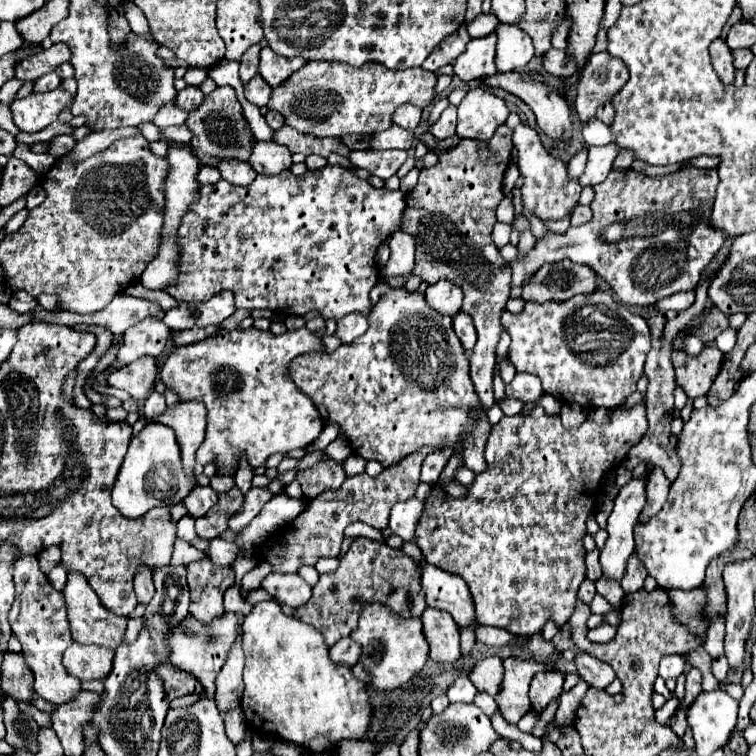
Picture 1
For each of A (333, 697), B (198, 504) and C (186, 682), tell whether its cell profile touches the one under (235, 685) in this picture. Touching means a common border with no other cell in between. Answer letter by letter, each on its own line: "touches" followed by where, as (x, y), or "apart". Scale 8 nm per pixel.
A: touches (242, 671)
B: apart
C: apart

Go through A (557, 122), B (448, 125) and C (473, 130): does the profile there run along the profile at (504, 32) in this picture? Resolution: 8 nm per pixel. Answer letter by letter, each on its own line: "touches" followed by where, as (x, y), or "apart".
A: touches (510, 70)
B: apart
C: apart

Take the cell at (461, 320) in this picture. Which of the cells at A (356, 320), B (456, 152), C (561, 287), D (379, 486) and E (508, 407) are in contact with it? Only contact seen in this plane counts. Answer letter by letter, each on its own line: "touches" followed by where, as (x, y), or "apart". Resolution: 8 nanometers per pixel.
A: apart
B: touches (473, 327)
C: apart
D: apart
E: apart

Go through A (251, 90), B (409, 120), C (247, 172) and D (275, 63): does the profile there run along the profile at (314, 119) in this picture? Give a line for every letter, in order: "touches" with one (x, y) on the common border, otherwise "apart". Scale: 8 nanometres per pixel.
A: touches (269, 96)
B: touches (402, 105)
C: apart
D: touches (289, 76)

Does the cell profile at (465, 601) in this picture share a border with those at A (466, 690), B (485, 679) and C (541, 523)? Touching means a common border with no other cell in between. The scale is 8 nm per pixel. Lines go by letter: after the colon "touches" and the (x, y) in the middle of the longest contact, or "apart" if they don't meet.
A: apart
B: apart
C: touches (462, 578)

